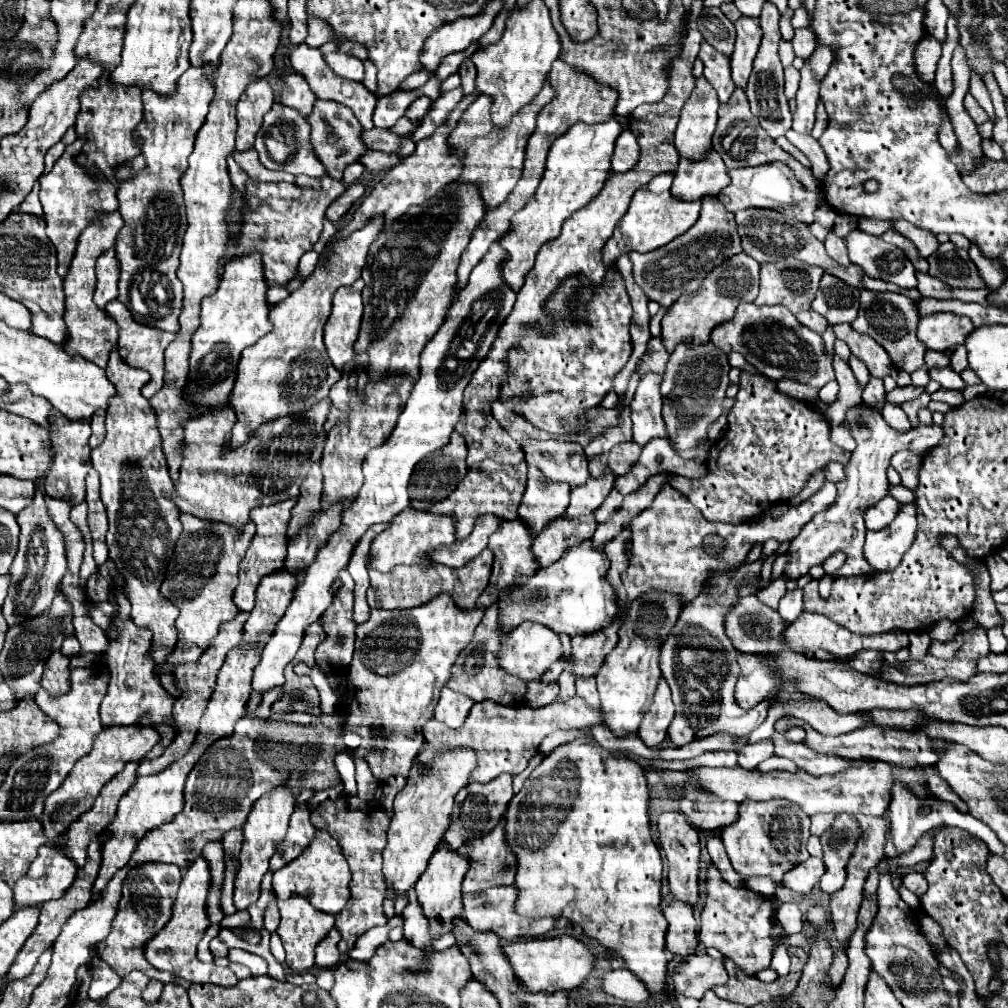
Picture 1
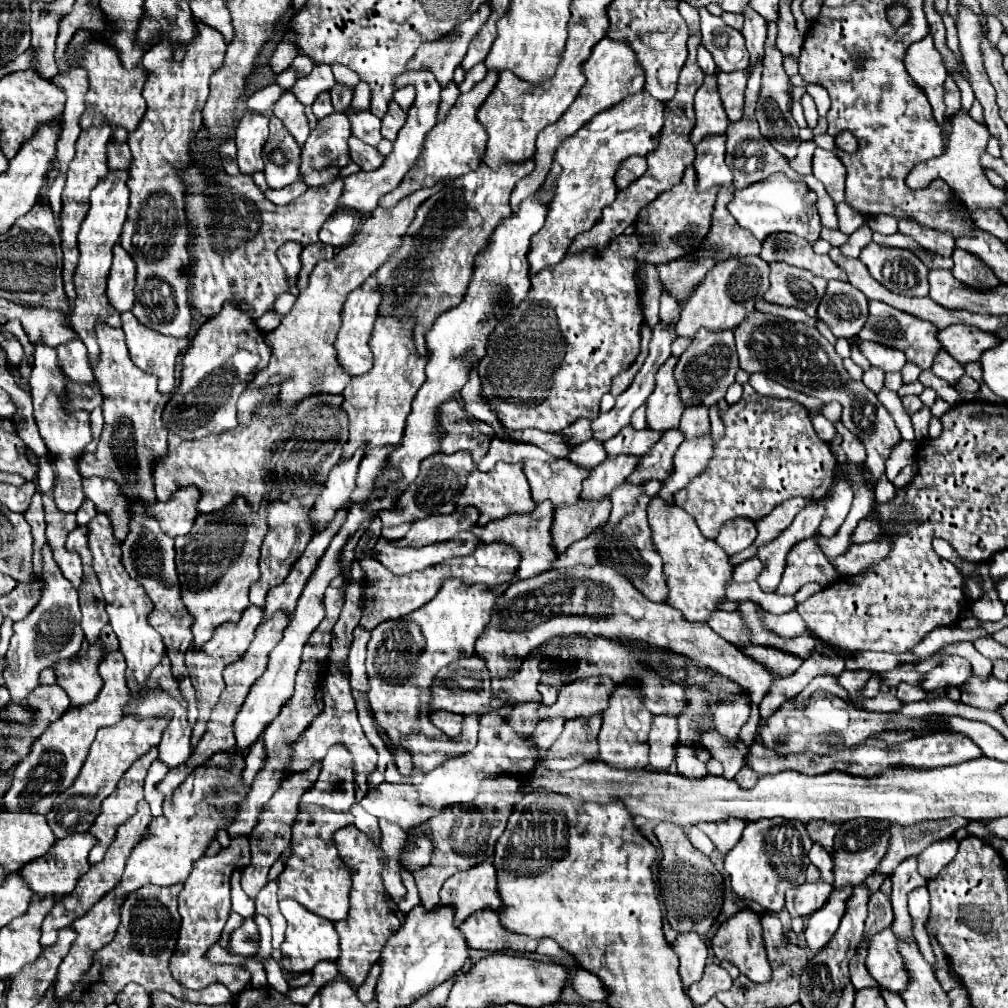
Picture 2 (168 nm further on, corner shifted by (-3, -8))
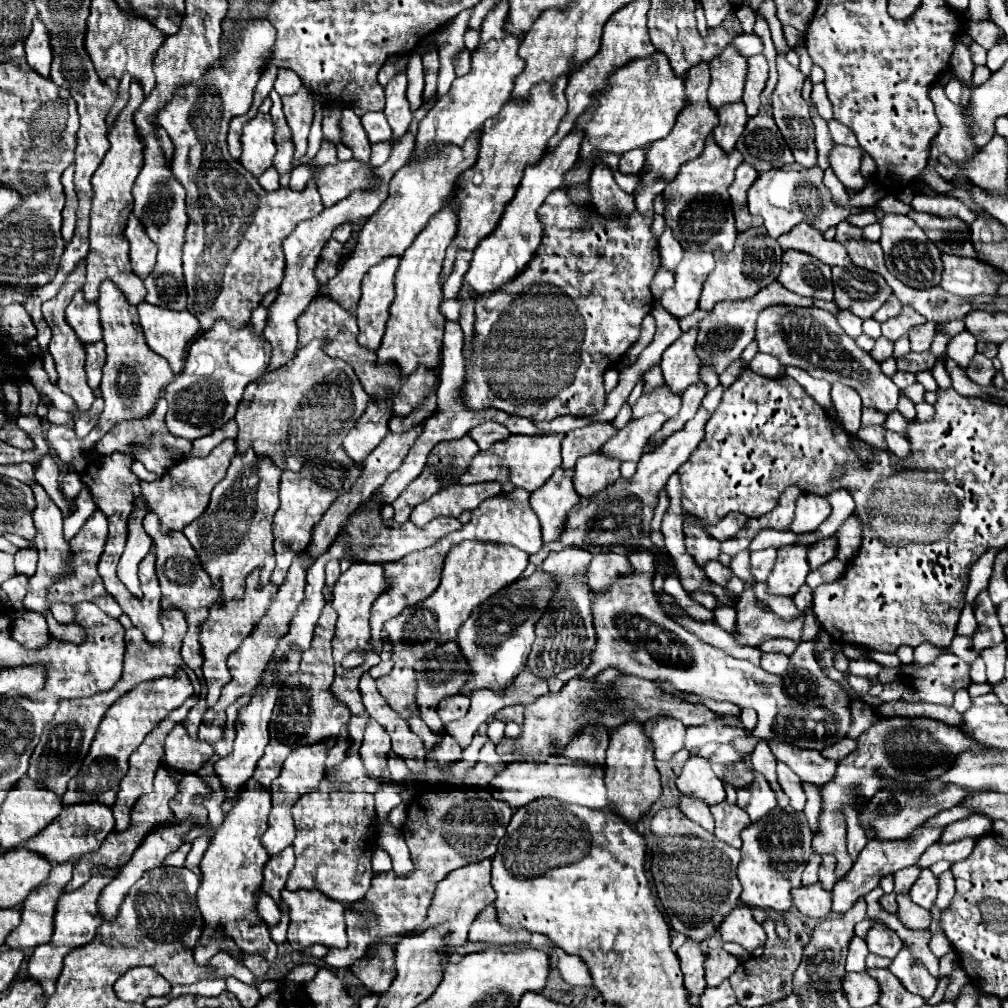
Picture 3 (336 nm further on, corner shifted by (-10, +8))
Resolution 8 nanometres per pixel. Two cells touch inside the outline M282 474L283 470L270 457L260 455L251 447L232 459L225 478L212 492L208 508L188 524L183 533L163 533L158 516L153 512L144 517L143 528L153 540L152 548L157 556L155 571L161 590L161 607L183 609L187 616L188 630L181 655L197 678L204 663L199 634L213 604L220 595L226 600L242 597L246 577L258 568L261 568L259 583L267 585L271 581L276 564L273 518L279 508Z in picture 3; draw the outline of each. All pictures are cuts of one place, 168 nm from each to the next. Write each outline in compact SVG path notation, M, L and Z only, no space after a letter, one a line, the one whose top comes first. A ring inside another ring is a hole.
M252 447L243 453L237 453L231 461L225 478L215 486L206 511L183 530L192 548L197 552L204 570L212 577L212 582L219 585L221 595L226 600L243 596L246 577L253 570L261 568L259 572L261 585L267 585L271 581L276 564L273 549L273 518L279 508L279 485L282 474L283 470L278 468L270 457L260 455Z
M148 512L144 517L143 528L153 540L152 548L157 556L155 571L161 590L161 607L183 609L187 616L188 630L186 637L183 638L181 655L184 663L195 672L197 678L200 678L200 668L202 668L204 658L199 634L213 604L216 604L221 595L219 585L212 582L212 577L204 570L197 552L194 551L184 533L174 532L171 535L163 533L158 516L153 512Z

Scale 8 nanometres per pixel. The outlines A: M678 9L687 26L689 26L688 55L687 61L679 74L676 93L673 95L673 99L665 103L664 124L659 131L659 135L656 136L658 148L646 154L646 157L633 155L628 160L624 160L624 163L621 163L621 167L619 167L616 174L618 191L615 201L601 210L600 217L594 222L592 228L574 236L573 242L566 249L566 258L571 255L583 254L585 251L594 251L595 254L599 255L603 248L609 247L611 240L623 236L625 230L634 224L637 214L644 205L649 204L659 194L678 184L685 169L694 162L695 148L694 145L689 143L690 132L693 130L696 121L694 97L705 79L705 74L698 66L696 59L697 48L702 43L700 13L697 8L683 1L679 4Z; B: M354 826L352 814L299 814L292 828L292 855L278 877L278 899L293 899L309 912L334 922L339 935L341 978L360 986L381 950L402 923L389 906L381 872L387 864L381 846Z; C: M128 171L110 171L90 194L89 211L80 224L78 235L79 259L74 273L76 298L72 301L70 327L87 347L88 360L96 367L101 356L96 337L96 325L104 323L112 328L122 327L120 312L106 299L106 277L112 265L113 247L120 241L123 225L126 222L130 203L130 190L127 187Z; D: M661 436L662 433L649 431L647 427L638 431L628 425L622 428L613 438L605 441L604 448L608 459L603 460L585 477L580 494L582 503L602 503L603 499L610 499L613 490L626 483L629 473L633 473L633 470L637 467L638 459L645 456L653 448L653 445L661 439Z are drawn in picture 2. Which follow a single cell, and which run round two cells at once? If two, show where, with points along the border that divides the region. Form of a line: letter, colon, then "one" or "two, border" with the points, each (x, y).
A: two, border (646, 157), (646, 169), (644, 172), (629, 185), (618, 189)
B: two, border (353, 825), (346, 824), (333, 833), (338, 856), (351, 873), (347, 915), (334, 922)
C: one
D: two, border (608, 459), (619, 454), (631, 455), (637, 459)

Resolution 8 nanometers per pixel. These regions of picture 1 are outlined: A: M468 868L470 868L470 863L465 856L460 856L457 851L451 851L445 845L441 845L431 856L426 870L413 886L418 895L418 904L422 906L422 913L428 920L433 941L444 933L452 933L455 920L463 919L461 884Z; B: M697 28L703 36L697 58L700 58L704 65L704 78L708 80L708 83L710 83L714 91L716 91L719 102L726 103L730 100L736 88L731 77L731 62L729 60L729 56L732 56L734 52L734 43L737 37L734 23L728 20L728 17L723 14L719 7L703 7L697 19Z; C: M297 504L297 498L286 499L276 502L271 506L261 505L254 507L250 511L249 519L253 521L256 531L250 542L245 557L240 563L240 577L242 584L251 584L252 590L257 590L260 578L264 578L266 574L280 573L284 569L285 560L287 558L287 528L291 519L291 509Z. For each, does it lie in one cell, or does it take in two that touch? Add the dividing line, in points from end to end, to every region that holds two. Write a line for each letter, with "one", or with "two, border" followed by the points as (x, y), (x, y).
A: one
B: two, border (703, 40), (716, 49), (728, 57)
C: one

